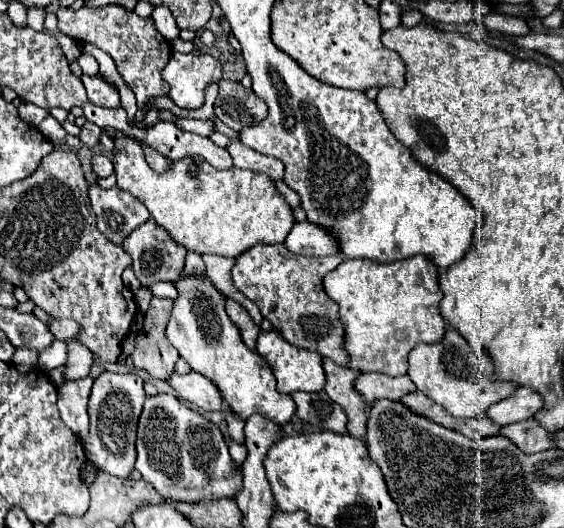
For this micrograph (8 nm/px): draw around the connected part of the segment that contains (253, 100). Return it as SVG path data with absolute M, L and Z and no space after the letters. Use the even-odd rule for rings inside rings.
M223 80L215 100L215 116L231 130L239 132L243 126L259 124L267 118L267 104L253 90L243 88L241 82Z

